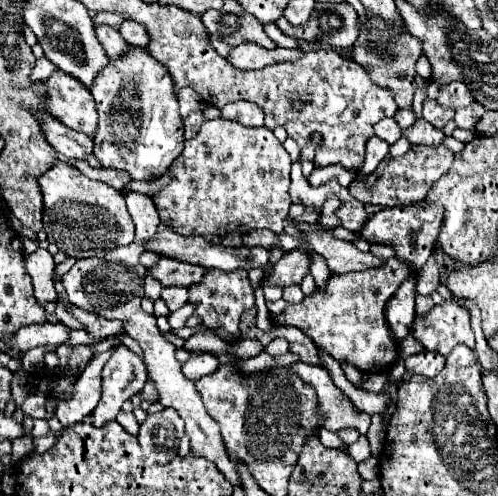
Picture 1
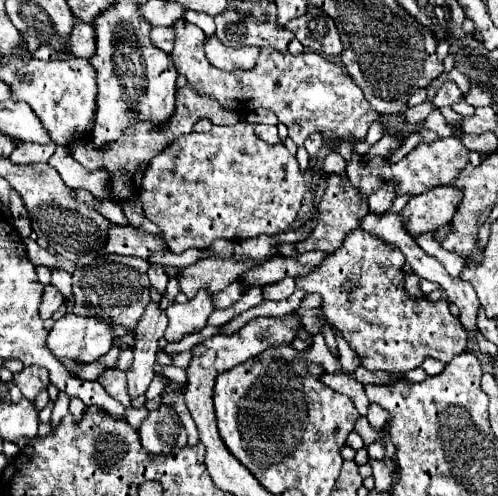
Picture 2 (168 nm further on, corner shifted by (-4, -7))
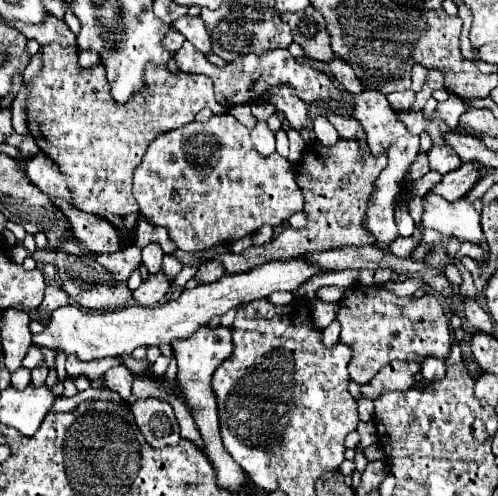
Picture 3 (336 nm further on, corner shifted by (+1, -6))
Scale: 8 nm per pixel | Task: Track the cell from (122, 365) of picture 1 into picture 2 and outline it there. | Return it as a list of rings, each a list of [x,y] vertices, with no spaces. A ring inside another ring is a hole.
[[[149,302],[145,314],[135,328],[135,344],[133,344],[133,364],[127,370],[127,392],[129,398],[135,400],[143,396],[155,378],[153,366],[157,364],[157,342],[167,328],[167,316],[159,310],[159,304]]]

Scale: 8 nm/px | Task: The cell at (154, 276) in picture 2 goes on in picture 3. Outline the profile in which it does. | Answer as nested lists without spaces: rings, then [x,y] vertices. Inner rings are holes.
[[[150,243],[150,245],[146,245],[142,249],[142,263],[148,267],[150,275],[154,275],[154,273],[160,271],[162,257],[164,257],[164,253],[162,253],[162,249],[160,249],[158,243]]]

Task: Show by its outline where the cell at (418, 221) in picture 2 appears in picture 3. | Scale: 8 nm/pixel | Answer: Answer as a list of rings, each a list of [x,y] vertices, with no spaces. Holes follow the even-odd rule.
[[[468,161],[462,163],[462,167],[446,173],[432,191],[444,197],[446,201],[456,201],[466,197],[466,191],[470,191],[470,187],[474,187],[478,179],[480,179],[480,165],[476,161]]]

